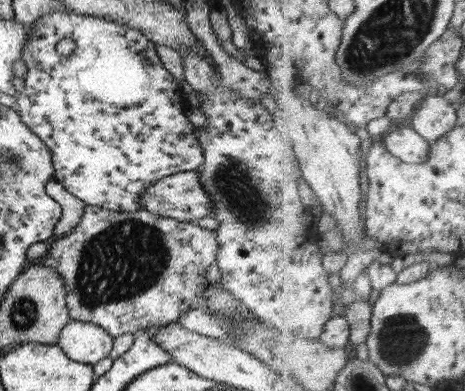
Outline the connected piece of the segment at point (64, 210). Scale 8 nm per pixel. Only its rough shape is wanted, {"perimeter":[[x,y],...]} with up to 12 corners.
{"perimeter":[[46,182],[45,193],[61,206],[52,239],[68,234],[85,203],[60,183]]}

